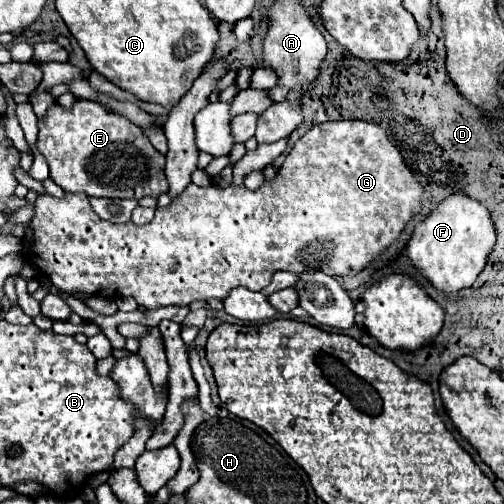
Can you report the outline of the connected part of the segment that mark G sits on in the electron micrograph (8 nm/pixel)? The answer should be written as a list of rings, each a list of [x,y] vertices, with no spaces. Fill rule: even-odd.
[[[337,120],[337,122],[323,122],[323,124],[315,124],[303,138],[299,138],[295,142],[295,146],[291,148],[289,156],[285,158],[283,166],[279,168],[277,176],[273,178],[273,182],[265,182],[257,192],[249,192],[245,186],[227,186],[227,188],[215,188],[215,186],[207,186],[207,188],[199,188],[195,184],[189,184],[185,188],[185,192],[175,198],[167,208],[157,208],[155,210],[155,218],[149,224],[137,226],[133,222],[127,224],[109,224],[107,220],[101,220],[93,208],[89,206],[89,198],[85,194],[67,194],[63,198],[55,198],[49,194],[41,194],[37,196],[35,204],[33,204],[33,218],[31,222],[25,224],[25,236],[23,236],[23,248],[21,248],[21,256],[27,264],[35,266],[35,270],[49,278],[53,282],[55,288],[59,288],[61,292],[67,294],[91,294],[91,296],[103,296],[103,298],[123,298],[123,296],[133,296],[137,300],[139,306],[147,308],[147,310],[155,310],[155,308],[165,308],[165,306],[189,306],[195,300],[209,300],[209,298],[219,298],[223,300],[229,290],[237,288],[237,286],[245,286],[249,290],[261,290],[271,282],[271,276],[275,270],[287,270],[293,274],[299,274],[303,270],[323,270],[329,276],[353,276],[357,274],[361,268],[365,268],[377,254],[381,254],[405,228],[405,224],[411,220],[411,216],[415,216],[419,212],[421,206],[421,196],[423,196],[423,188],[419,186],[419,182],[413,178],[411,170],[407,168],[403,156],[399,154],[399,150],[393,146],[393,142],[387,138],[385,130],[373,122],[365,122],[365,120]]]

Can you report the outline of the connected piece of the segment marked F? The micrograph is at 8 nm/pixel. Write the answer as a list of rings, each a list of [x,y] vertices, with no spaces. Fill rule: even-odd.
[[[451,192],[413,230],[405,254],[435,288],[443,292],[457,292],[469,288],[477,280],[495,246],[495,238],[497,230],[491,210],[479,200],[461,192]]]

